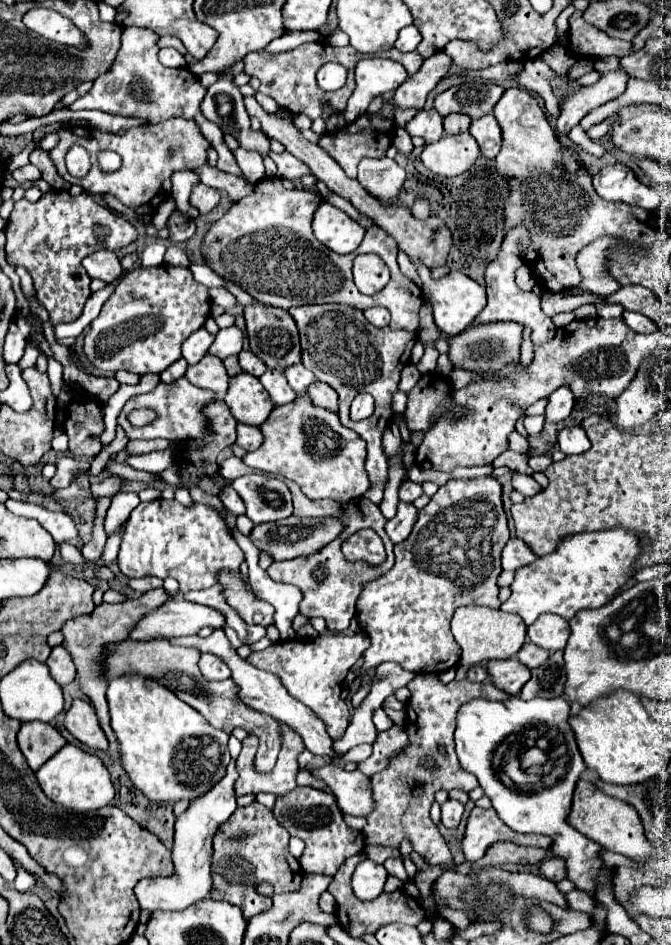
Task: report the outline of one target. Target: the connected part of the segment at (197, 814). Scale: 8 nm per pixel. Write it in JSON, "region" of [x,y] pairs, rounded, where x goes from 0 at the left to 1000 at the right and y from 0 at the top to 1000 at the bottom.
{"region":[[[349,808],[340,811],[340,819],[322,830],[304,844],[292,844],[283,849],[283,855],[262,868],[262,880],[259,880],[259,897],[256,897],[256,912],[259,912],[259,925],[250,929],[227,929],[224,933],[209,931],[203,935],[203,950],[209,954],[212,963],[274,963],[280,959],[289,959],[301,952],[310,952],[316,948],[316,887],[331,870],[343,866],[343,861],[352,857],[352,842],[349,842],[349,825],[352,825],[352,813]]]}

